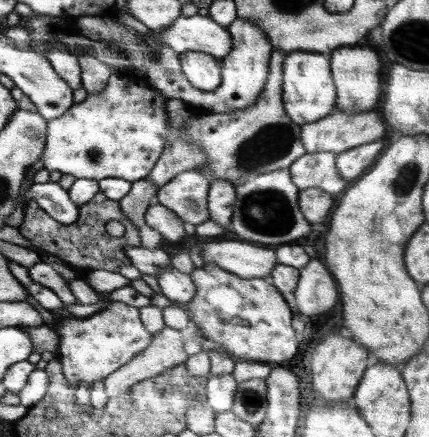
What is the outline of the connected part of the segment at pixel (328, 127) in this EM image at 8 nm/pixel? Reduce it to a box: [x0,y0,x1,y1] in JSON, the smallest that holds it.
[301,109,388,154]

